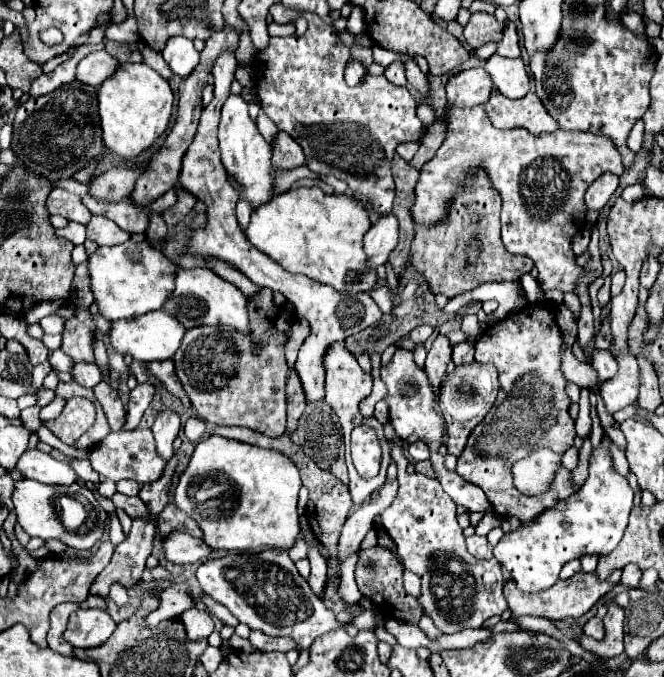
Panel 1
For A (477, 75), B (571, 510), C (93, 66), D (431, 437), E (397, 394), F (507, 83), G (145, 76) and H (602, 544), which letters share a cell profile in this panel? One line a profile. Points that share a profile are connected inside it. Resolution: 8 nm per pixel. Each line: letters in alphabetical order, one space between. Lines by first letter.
A
B H
C
D E
F
G

